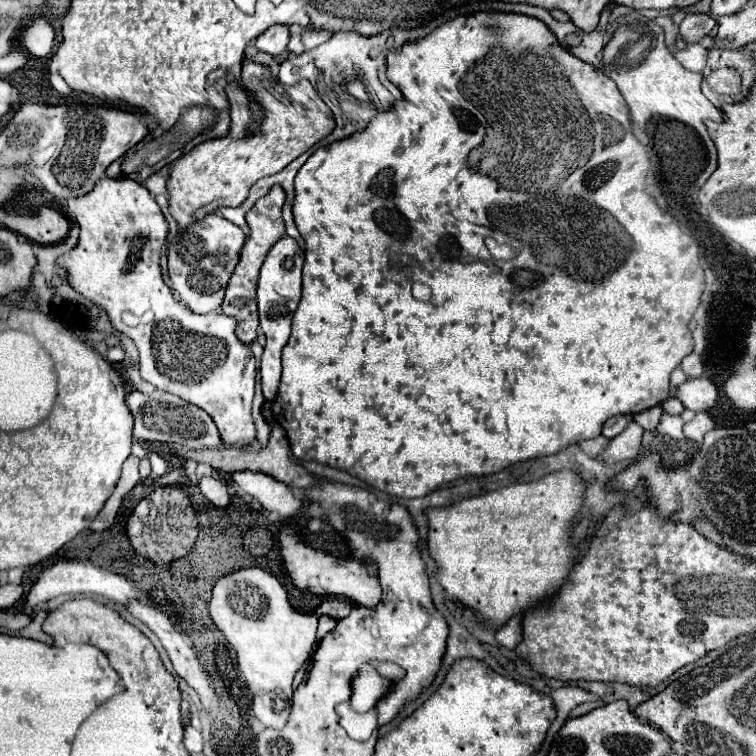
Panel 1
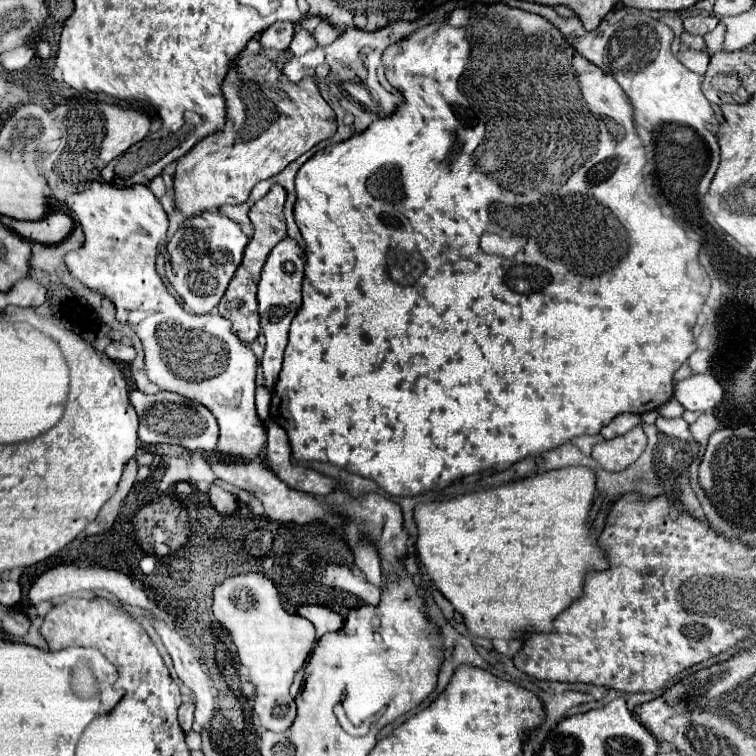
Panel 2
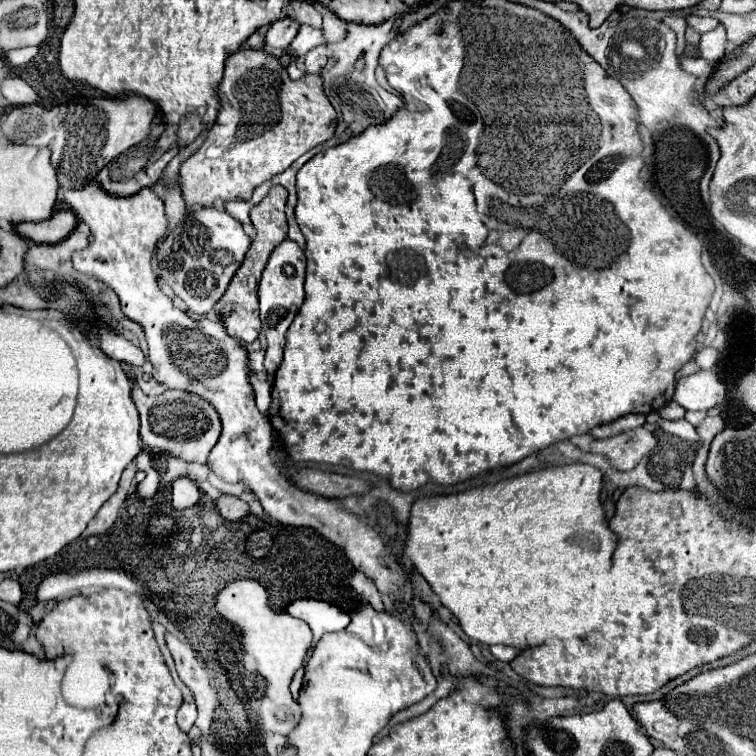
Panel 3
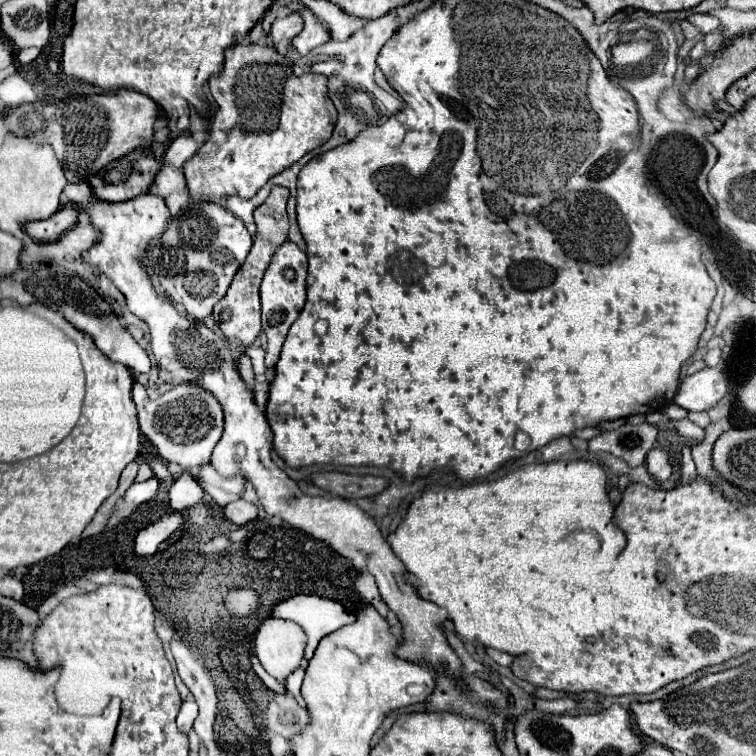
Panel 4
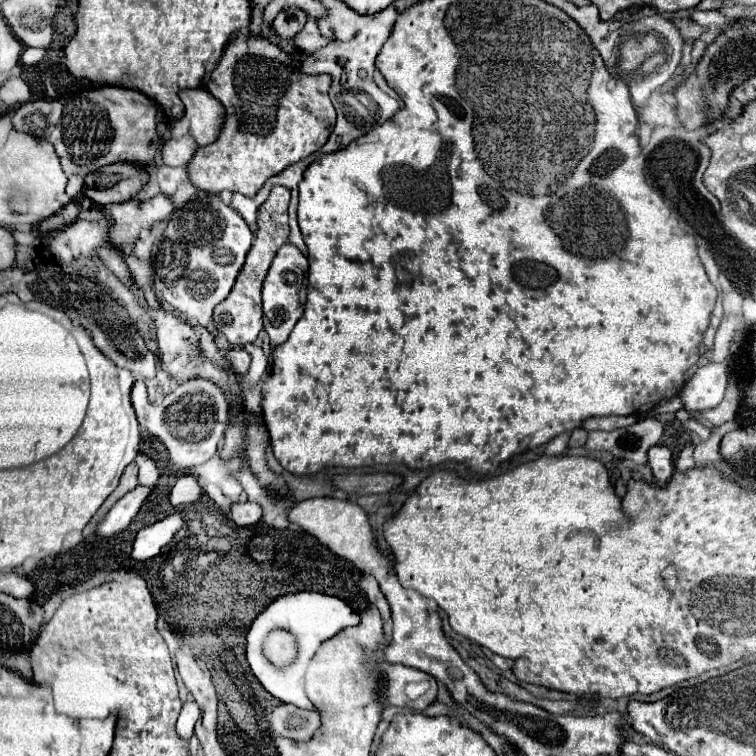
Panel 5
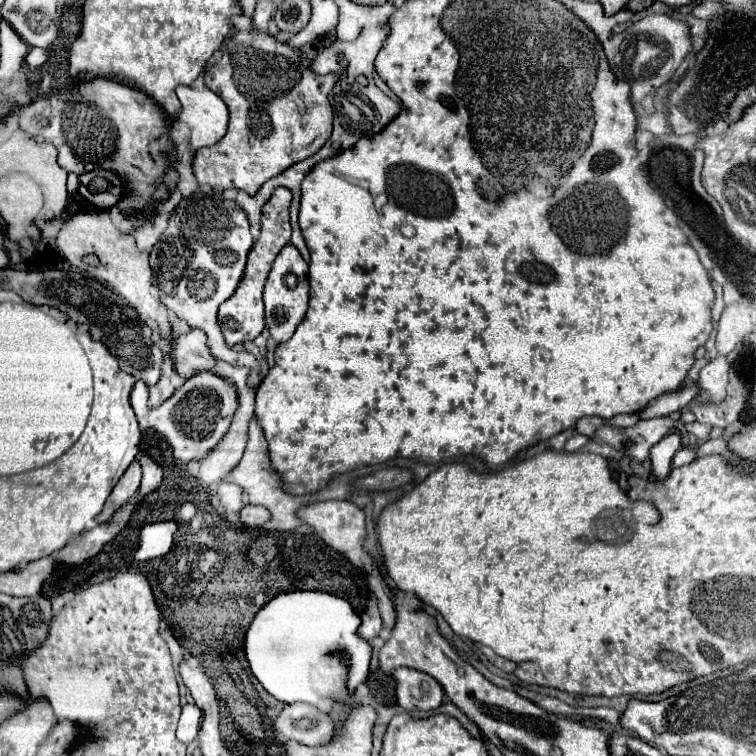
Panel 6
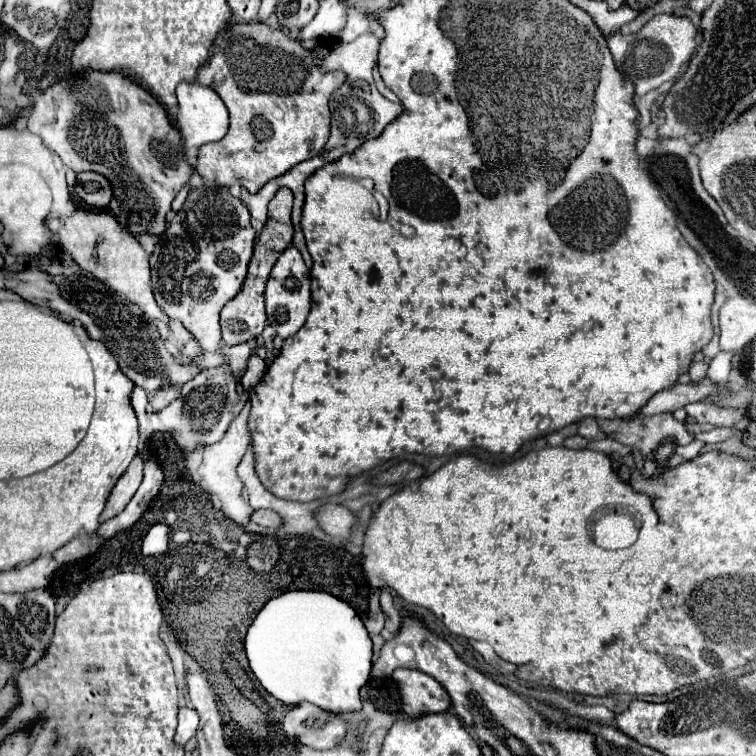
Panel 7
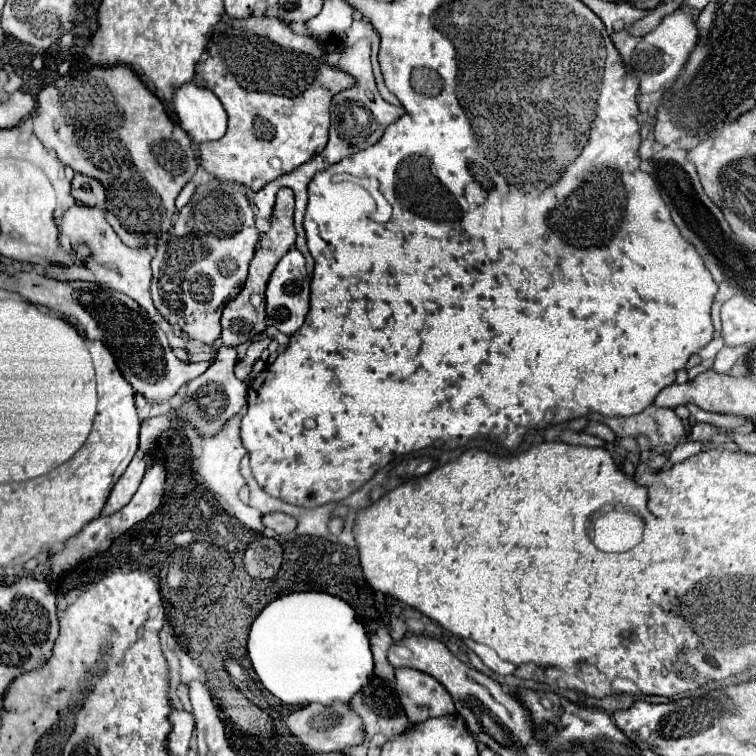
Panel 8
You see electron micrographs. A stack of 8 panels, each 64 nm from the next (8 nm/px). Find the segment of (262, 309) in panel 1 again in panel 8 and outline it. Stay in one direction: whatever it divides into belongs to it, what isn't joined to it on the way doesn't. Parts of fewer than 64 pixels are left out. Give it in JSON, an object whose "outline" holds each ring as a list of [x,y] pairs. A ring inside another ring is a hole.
{"outline":[[[292,248],[276,264],[276,268],[274,268],[274,272],[268,280],[268,288],[266,288],[266,324],[276,326],[286,336],[292,336],[304,324],[304,318],[310,310],[308,300],[310,300],[310,276],[308,276],[306,266],[304,266],[304,256],[296,248]]]}

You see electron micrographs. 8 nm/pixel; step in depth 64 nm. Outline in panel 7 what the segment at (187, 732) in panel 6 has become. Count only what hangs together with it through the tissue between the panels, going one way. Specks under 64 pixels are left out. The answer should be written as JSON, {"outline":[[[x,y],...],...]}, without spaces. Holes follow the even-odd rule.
{"outline":[[[188,706],[180,708],[180,712],[178,712],[178,730],[176,730],[176,736],[174,736],[176,744],[184,746],[190,738],[194,738],[196,728],[198,728],[198,720],[200,718],[198,718],[198,712],[194,708],[188,708]]]}

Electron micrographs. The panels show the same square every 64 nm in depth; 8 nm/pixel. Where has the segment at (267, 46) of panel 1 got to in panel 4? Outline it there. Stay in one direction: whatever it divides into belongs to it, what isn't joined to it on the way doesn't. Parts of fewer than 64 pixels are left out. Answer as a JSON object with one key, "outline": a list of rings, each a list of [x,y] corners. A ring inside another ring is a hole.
{"outline":[[[288,14],[284,18],[276,18],[270,30],[272,46],[278,46],[282,40],[292,40],[302,30],[302,18],[298,14]]]}

